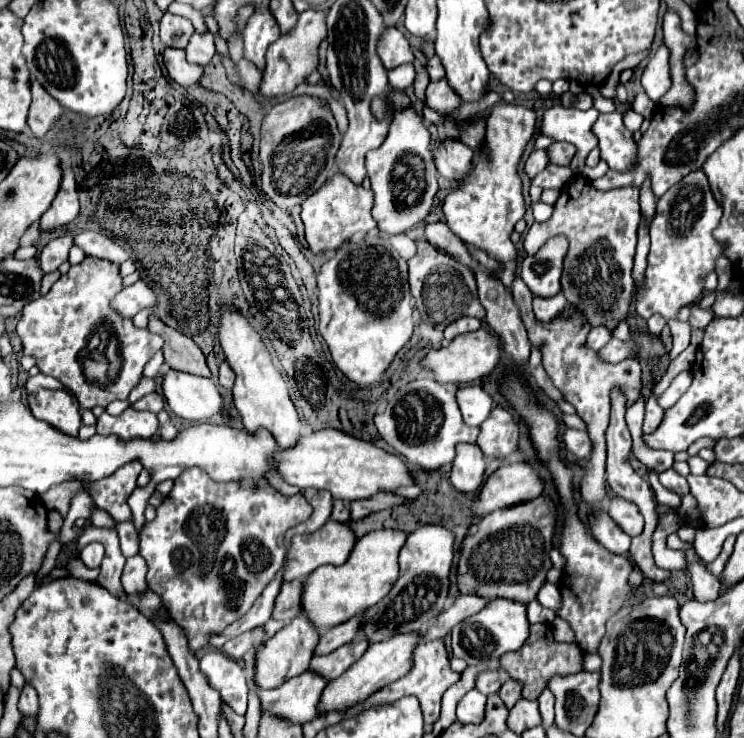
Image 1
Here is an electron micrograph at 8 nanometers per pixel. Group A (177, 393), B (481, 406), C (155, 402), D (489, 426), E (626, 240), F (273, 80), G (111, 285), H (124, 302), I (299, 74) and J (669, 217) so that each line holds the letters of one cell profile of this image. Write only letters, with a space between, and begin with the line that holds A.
A
B
C
D
E
F I
G
H
J

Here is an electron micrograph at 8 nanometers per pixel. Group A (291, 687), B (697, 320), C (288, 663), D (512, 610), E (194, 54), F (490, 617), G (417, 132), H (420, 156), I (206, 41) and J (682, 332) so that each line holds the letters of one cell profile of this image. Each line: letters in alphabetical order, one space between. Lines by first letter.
A
B
C
D F
E I
G H
J

